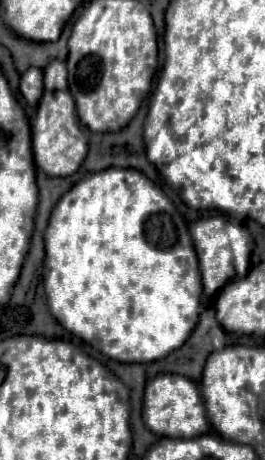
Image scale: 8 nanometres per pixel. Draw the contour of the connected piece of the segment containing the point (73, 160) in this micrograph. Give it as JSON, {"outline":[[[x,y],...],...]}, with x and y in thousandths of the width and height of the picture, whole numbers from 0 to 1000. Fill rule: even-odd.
{"outline":[[[166,200],[136,257],[121,265],[121,326],[136,365],[181,383],[279,378],[332,335],[332,296],[309,287],[287,252],[287,226],[264,200]]]}

